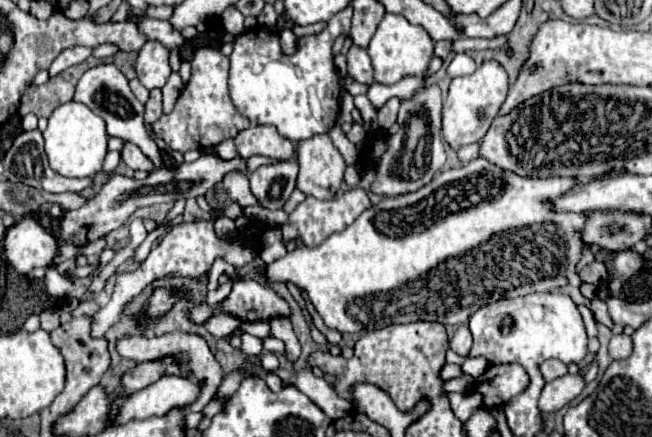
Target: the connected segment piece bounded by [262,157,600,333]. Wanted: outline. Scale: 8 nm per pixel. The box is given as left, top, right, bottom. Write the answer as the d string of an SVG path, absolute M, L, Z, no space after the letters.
M476 157L458 169L440 171L438 175L434 175L434 179L428 185L424 185L422 189L418 189L414 193L382 199L380 203L362 211L360 217L348 229L332 233L328 239L324 239L316 247L306 247L306 245L298 243L294 251L286 253L282 259L278 259L270 265L264 265L262 271L264 271L266 281L270 281L270 283L286 283L286 285L294 285L300 291L304 291L308 295L308 299L312 301L312 305L316 307L318 315L324 319L324 325L328 329L336 329L340 333L376 331L376 329L384 329L394 323L414 323L414 321L436 321L442 325L460 325L462 323L464 325L476 309L480 309L488 303L494 303L494 301L500 301L506 297L520 297L520 295L528 295L528 293L536 293L536 291L552 291L552 289L564 287L564 285L578 287L580 277L576 273L576 263L584 257L586 251L600 251L600 245L588 245L582 241L582 229L584 229L584 223L588 221L588 213L554 211L554 199L578 183L582 183L582 181L576 177L548 177L548 179L518 177L516 173L510 173L508 169L498 169L498 165L486 161L484 157Z

